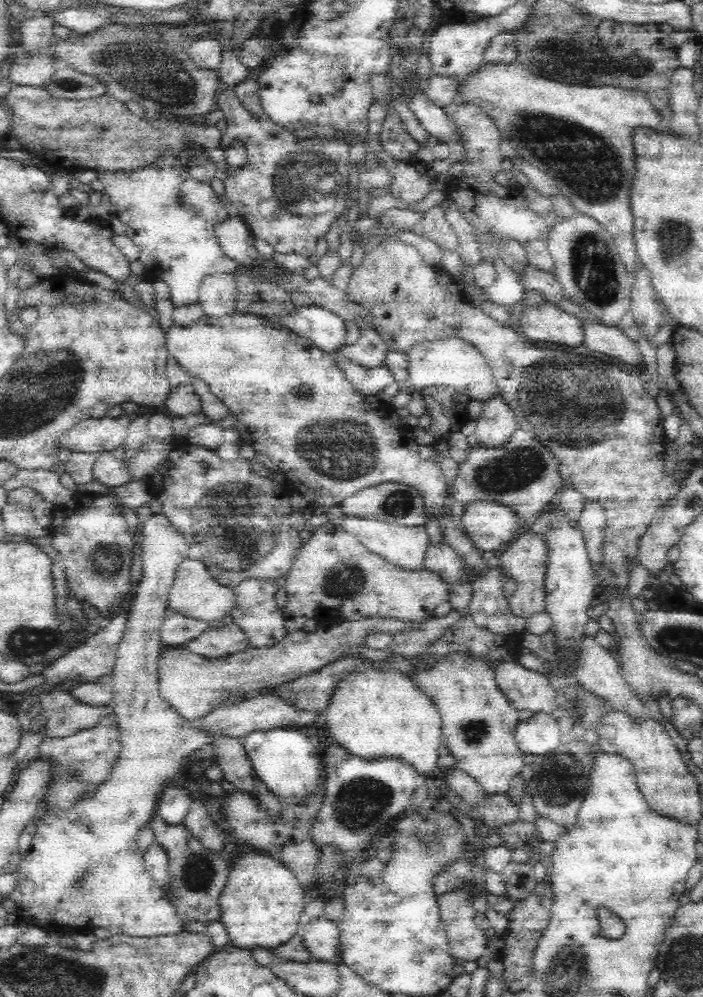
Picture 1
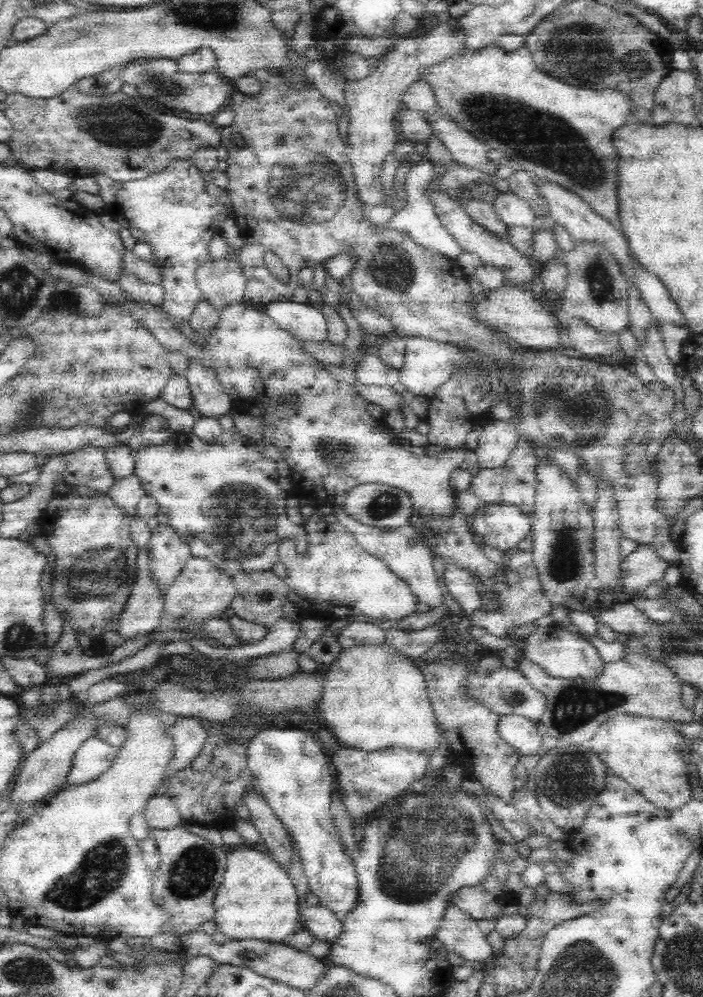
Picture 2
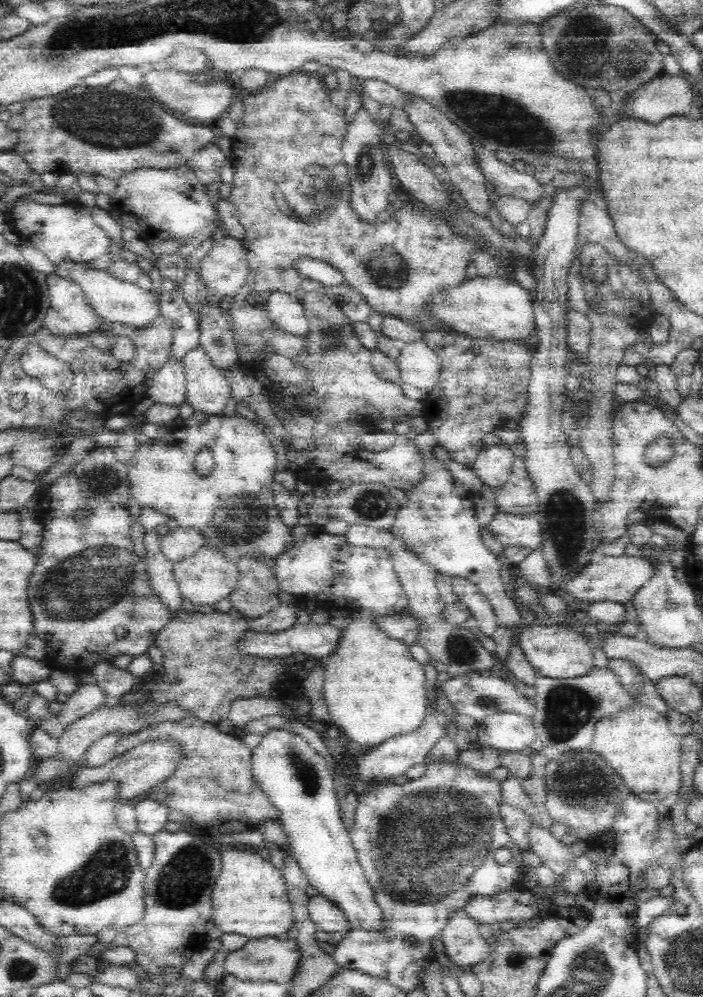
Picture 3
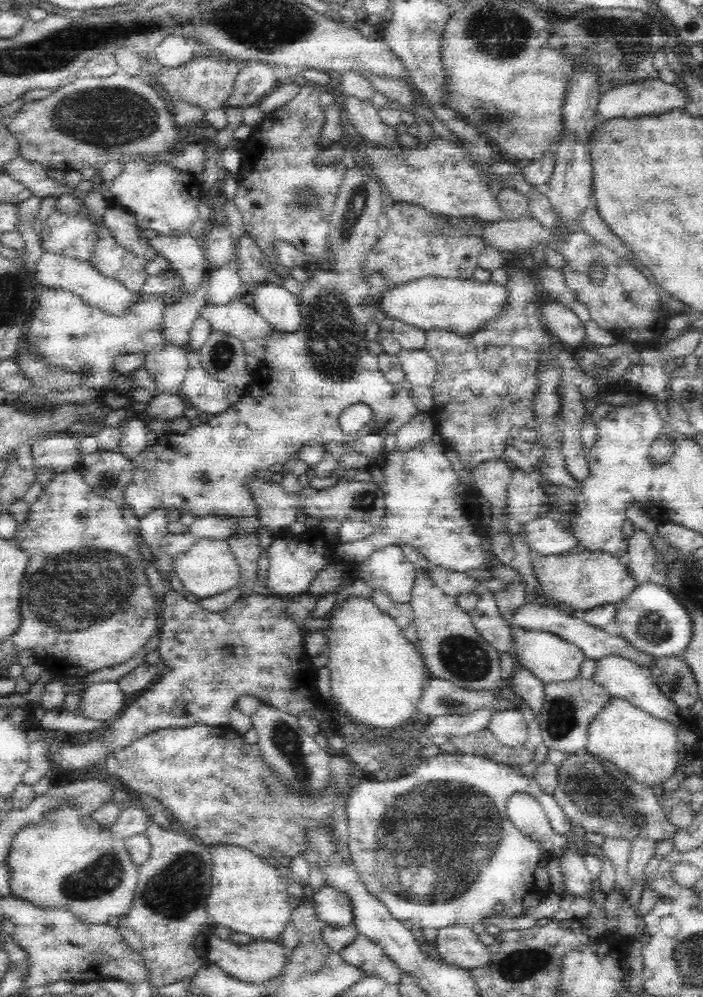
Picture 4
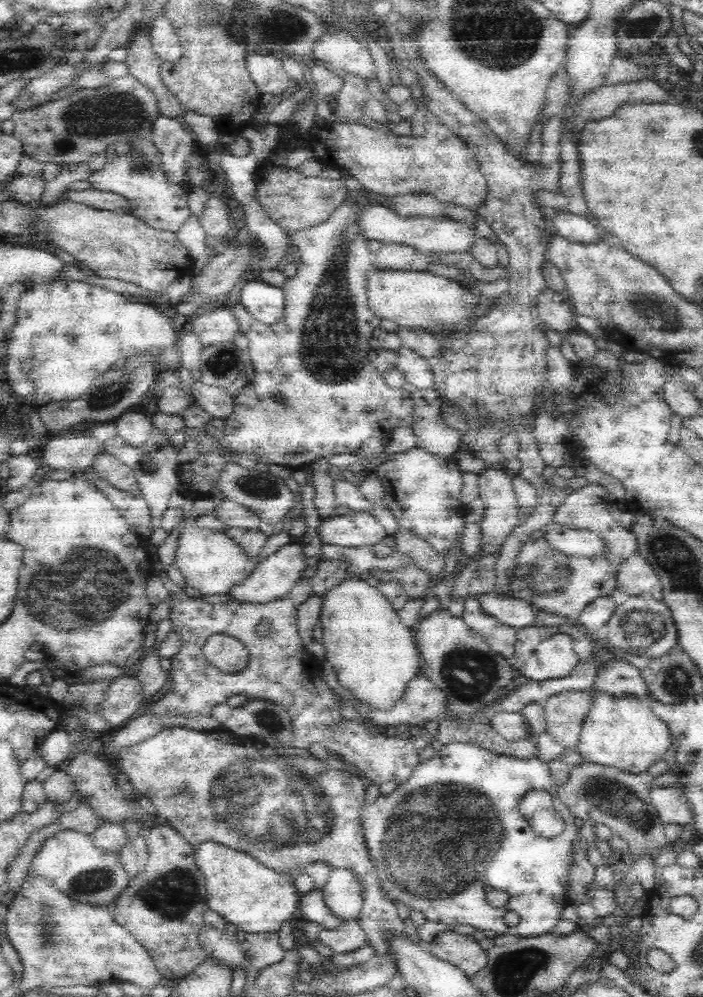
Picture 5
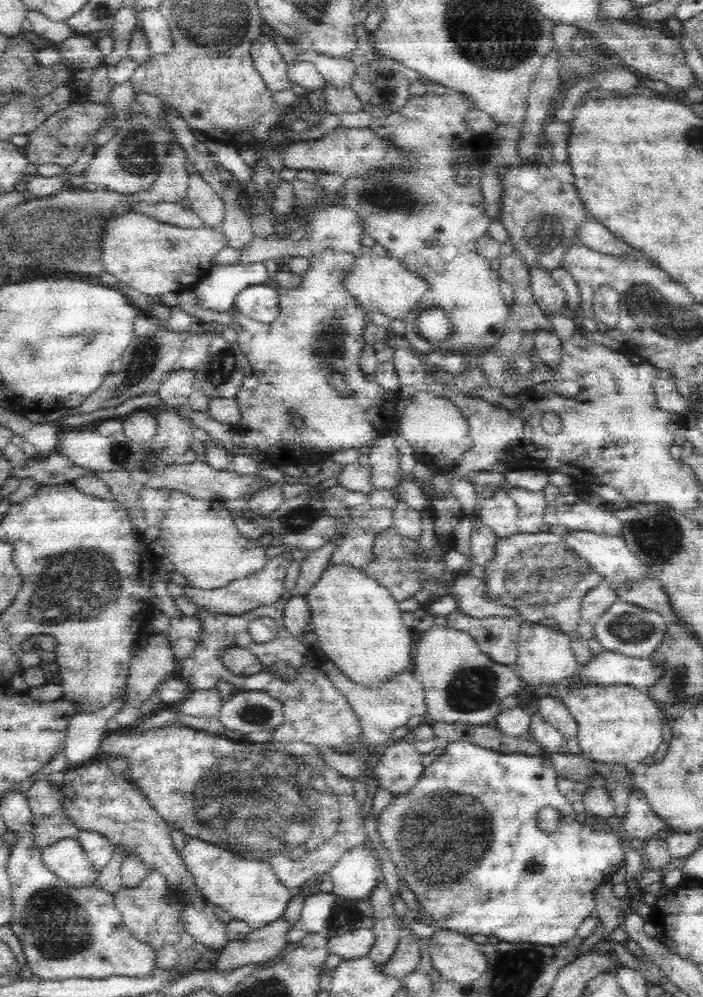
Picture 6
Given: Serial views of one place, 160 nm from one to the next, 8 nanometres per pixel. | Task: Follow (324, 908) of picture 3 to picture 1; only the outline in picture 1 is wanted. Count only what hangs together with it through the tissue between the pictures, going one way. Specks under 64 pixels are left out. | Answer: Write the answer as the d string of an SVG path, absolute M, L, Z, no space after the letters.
M320 918L302 923L300 936L311 960L336 964L339 961L341 945L338 923Z

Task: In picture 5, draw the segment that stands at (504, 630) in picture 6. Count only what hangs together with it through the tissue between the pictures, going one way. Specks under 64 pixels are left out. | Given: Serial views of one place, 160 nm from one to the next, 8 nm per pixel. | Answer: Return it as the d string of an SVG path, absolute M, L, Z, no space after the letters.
M466 598L462 619L474 632L478 633L490 645L492 651L511 660L516 644L517 630L503 625L495 616L484 612L477 599Z

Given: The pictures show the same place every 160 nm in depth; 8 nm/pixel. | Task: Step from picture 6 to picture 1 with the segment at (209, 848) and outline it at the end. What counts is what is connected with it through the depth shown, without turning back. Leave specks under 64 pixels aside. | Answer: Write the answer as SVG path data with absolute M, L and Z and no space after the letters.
M249 853L231 862L229 876L224 892L220 895L219 905L220 921L226 927L233 946L250 952L258 948L275 950L300 934L301 916L307 901L306 892L295 874L284 863L264 853L262 855Z

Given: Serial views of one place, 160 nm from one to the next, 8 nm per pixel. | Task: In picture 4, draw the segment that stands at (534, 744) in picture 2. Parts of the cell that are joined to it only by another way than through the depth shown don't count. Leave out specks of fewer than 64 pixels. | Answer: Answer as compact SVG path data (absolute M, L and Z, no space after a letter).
M517 708L495 711L486 729L505 748L520 748L528 742L526 721Z

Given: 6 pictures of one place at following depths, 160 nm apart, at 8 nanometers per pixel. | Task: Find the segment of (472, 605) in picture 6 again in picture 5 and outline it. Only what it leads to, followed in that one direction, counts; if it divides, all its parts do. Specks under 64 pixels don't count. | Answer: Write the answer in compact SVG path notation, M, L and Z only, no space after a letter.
M495 592L480 596L478 602L484 612L495 616L503 625L520 630L540 622L541 615L534 606L521 599Z

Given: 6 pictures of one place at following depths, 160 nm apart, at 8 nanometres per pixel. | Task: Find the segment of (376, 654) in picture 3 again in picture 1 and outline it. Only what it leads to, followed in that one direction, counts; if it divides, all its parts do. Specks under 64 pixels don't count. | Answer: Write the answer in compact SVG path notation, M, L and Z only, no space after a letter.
M360 667L356 672L338 683L324 710L326 737L330 743L340 746L352 756L364 760L398 759L410 765L417 775L436 776L438 772L438 748L441 746L441 720L438 709L428 699L422 689L414 685L411 677L406 677L396 670L378 667Z

